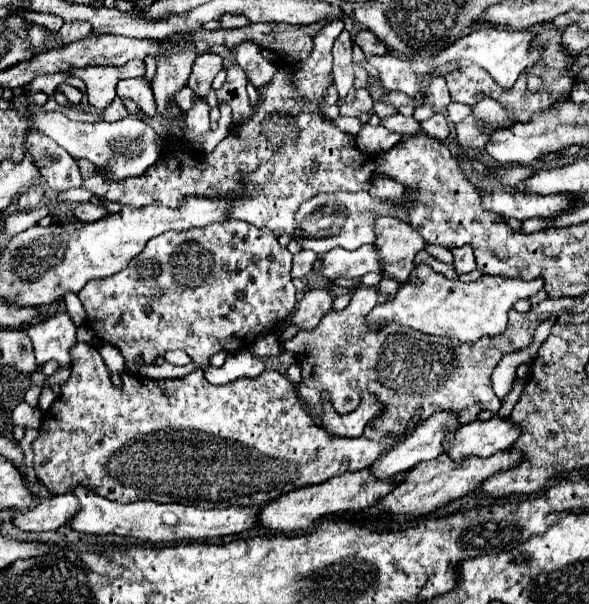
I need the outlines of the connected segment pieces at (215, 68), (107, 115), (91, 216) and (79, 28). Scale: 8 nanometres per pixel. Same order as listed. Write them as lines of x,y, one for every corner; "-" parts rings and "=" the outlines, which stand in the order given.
200,54
194,62
194,68
192,68
192,74
190,74
190,80
188,80
188,88
204,98
210,88
212,88
212,80
216,78
216,74
222,70
222,58
218,54
=
116,96
112,104
102,112
102,118
106,122
116,122
128,116
128,111
125,108
120,97
=
80,202
80,204
74,208
72,214
74,214
74,218
80,220
80,222
96,222
96,220
100,220
104,214
108,214
108,212
106,212
104,206
94,206
92,202
=
68,22
58,30
56,42
58,44
72,44
72,42
78,42
82,38
88,38
90,32
92,32
92,28
88,22

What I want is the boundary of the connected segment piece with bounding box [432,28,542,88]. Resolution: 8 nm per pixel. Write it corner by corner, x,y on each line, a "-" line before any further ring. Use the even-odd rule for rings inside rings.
484,28
484,30
476,30
476,32
472,32
472,34
468,34
468,36
460,38
460,40
456,40
452,46
448,46
444,52
440,52
432,60
432,66
440,68
446,62
456,62
456,64
474,62
480,68
484,68
500,86
512,88
514,82
518,80
518,74
522,70
526,70
528,66
532,66
542,56
542,48
532,46
532,42
534,42
534,34
530,34
530,32

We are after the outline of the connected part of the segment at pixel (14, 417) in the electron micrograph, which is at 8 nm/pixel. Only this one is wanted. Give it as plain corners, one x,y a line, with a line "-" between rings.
20,402
10,414
10,422
22,428
40,428
42,412
38,408
30,408
26,402

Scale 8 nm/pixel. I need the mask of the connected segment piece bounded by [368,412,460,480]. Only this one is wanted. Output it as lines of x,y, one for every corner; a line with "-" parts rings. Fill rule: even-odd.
438,412
426,422
418,424
410,436
400,440
394,448
386,450
378,460
368,468
376,478
392,478
398,472
410,470
422,460
432,460
442,454
442,436
444,432
458,428
460,422
452,412

